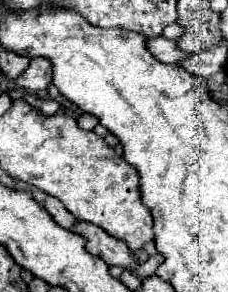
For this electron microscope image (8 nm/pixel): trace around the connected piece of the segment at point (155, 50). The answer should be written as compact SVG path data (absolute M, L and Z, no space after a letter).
M162 36L158 38L148 38L146 40L146 48L150 50L150 54L154 58L158 58L158 62L164 62L164 64L174 64L182 58L188 58L186 54L182 54L176 46L174 46L174 40L166 40Z

